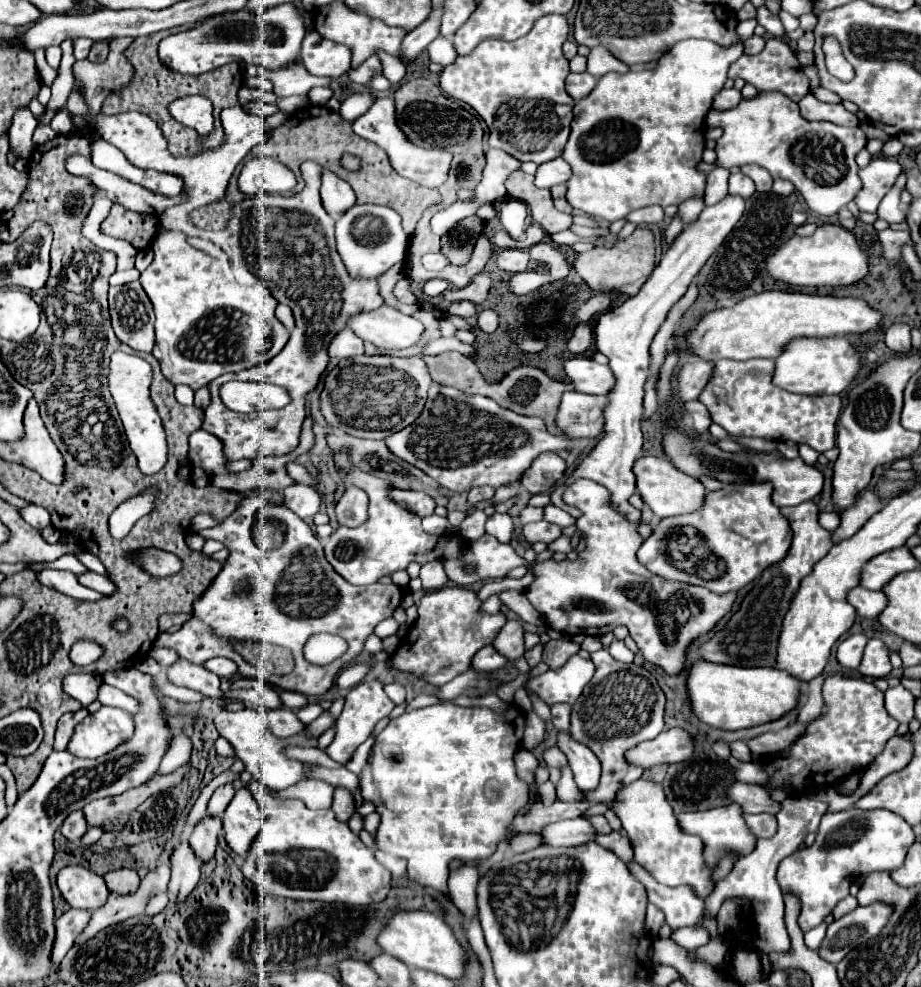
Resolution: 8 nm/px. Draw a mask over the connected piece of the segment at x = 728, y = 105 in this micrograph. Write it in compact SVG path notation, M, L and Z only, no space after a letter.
M723 88L723 90L719 90L717 94L715 94L715 98L713 98L713 110L731 110L733 106L737 106L741 102L741 92L739 90L735 90L735 88L731 88L731 90L727 90L727 88Z

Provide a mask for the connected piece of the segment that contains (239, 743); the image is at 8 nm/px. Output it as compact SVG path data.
M243 708L239 712L225 712L221 710L215 716L215 728L217 732L227 738L231 742L231 746L235 748L235 754L245 762L245 770L249 770L259 782L263 782L267 788L271 790L285 790L291 784L299 782L303 778L303 764L297 760L289 760L283 754L283 748L287 744L299 744L299 746L317 746L315 740L305 738L305 732L297 734L295 738L289 740L279 740L275 738L267 726L263 726L263 718L257 710L253 708Z

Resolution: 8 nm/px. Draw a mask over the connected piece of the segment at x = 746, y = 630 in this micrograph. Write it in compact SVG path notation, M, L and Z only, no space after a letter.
M803 502L793 508L781 508L781 514L791 522L793 530L793 544L787 556L761 574L759 582L743 598L739 610L729 618L725 628L721 628L717 634L713 634L707 642L699 646L701 658L733 666L775 666L779 634L791 598L799 590L801 580L813 572L815 562L819 562L833 548L833 532L821 528L819 508L815 502Z

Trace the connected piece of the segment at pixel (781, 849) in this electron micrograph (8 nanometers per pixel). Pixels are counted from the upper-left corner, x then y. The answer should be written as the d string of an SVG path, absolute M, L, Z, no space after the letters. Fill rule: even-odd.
M787 796L781 802L781 810L777 812L777 834L771 838L759 838L753 852L747 856L739 858L731 872L717 882L713 894L705 900L705 912L707 916L715 916L719 912L719 906L727 896L747 896L755 902L755 916L753 916L753 940L763 952L787 952L789 950L789 936L785 930L783 922L783 898L781 898L781 888L777 882L777 866L779 862L793 854L797 846L805 840L807 834L817 832L819 820L825 814L827 804L813 800L809 796Z

